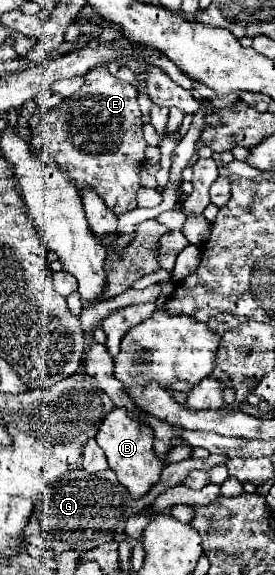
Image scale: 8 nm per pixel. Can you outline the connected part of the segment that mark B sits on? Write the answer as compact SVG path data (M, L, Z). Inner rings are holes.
M115 408L105 416L95 440L103 448L109 460L109 468L117 474L117 480L129 490L131 496L141 498L151 490L153 484L159 482L163 464L159 464L153 454L153 430L131 418L125 408Z

